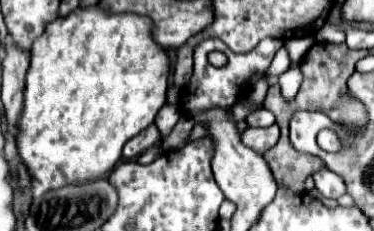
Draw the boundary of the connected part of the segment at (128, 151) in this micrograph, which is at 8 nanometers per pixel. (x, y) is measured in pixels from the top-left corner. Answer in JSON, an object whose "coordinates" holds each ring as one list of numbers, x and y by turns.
{"coordinates":[[153,124,151,128,143,130,143,134,137,134,135,138,131,138,131,140,123,146,123,158,125,158,125,160,137,158,141,152,145,152,147,148,151,148,157,140,161,140,161,136,159,136,157,126]]}

